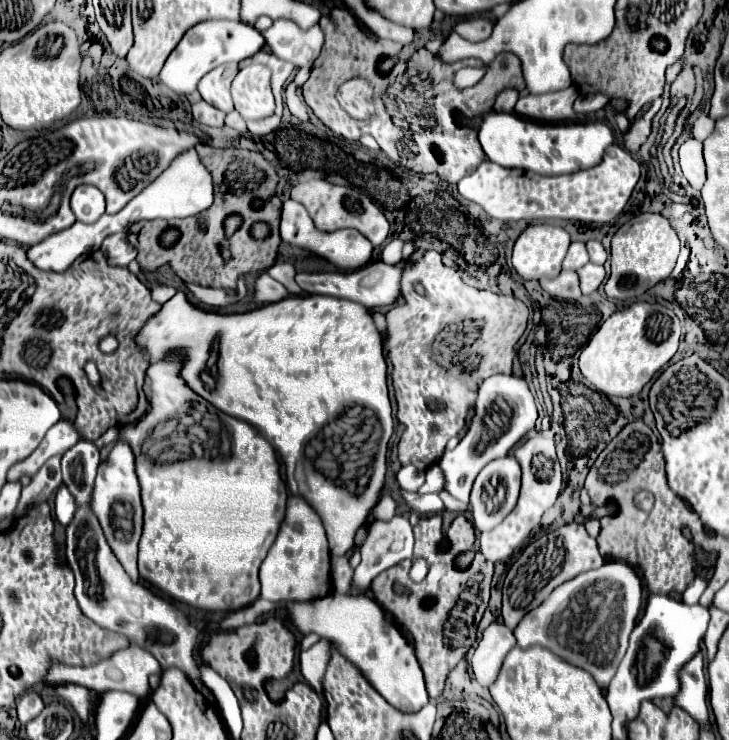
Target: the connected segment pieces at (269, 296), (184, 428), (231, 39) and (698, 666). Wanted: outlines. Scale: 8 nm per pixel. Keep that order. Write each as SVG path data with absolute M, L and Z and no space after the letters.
M260 274L254 282L254 298L252 304L256 306L264 306L264 304L274 304L280 302L288 296L286 288L280 286L280 282L276 282L274 278L270 278L268 274Z
M180 372L170 374L162 374L162 378L154 378L152 382L152 390L146 392L148 396L148 410L142 418L138 418L132 424L124 424L118 428L118 440L116 442L126 442L134 456L136 456L136 476L140 482L140 494L142 494L142 508L144 508L144 532L140 538L140 554L138 554L138 570L140 570L140 578L146 580L150 586L158 588L160 592L164 592L166 596L170 596L172 600L184 602L196 610L202 612L236 612L242 610L246 606L250 606L258 596L260 596L260 580L258 580L258 568L262 564L262 560L266 558L278 528L282 524L284 512L286 512L286 498L288 498L288 490L286 484L282 482L280 476L280 464L276 460L276 452L274 448L262 438L262 434L250 426L244 420L238 420L234 416L224 414L222 410L218 410L216 406L212 406L210 402L206 402L206 398L202 398L200 394L194 394L194 390L190 390L190 386L186 386L186 382L182 382Z
M206 20L196 26L192 26L176 50L168 56L166 66L160 72L160 80L174 90L176 94L192 94L196 92L198 82L214 68L228 64L228 62L242 62L246 58L252 58L258 50L266 46L264 36L250 24L244 22L232 22L232 20Z
M698 652L680 672L682 690L674 698L676 706L686 710L698 724L708 722L708 706L704 702L706 698L706 676L704 676L704 654Z

